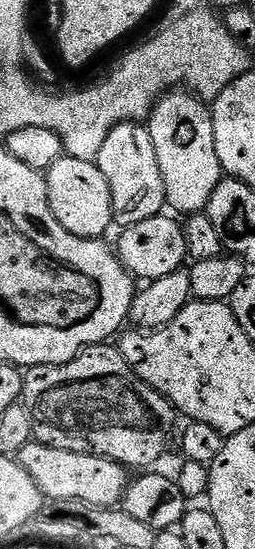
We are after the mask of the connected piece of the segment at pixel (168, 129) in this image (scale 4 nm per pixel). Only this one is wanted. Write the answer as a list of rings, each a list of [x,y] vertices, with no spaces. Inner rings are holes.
[[[175,89],[154,104],[148,126],[152,145],[156,145],[156,161],[160,161],[160,177],[164,177],[166,207],[182,217],[205,212],[216,185],[224,178],[220,157],[216,157],[211,108],[197,95]]]

